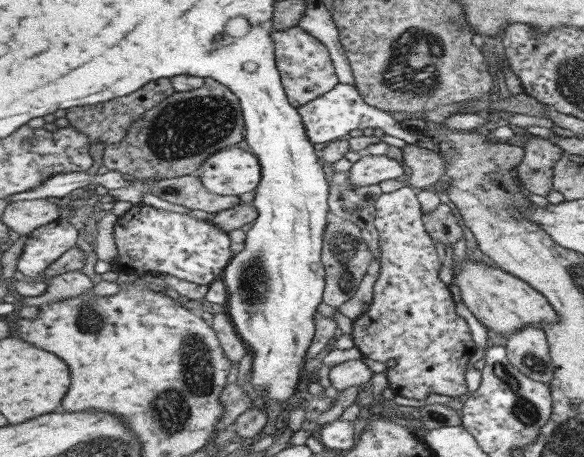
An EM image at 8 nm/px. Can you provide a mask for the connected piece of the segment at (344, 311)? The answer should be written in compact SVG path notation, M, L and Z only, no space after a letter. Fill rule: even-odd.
M372 256L370 262L368 262L368 268L366 268L366 274L362 276L354 296L337 307L338 313L347 317L350 321L355 321L356 317L362 315L371 303L372 287L378 275L379 261L378 258L373 258Z

